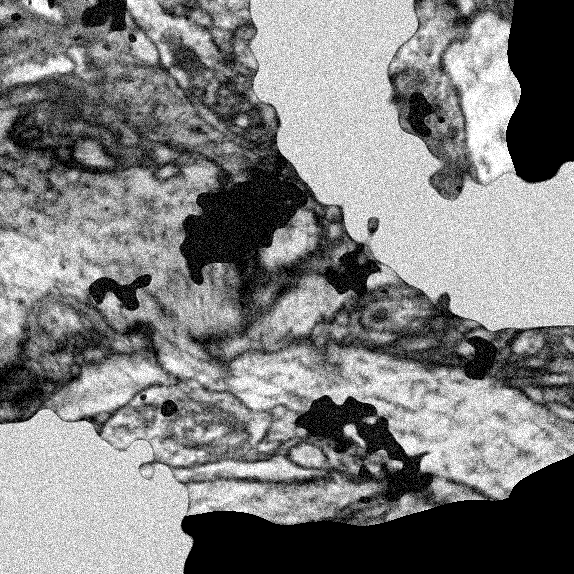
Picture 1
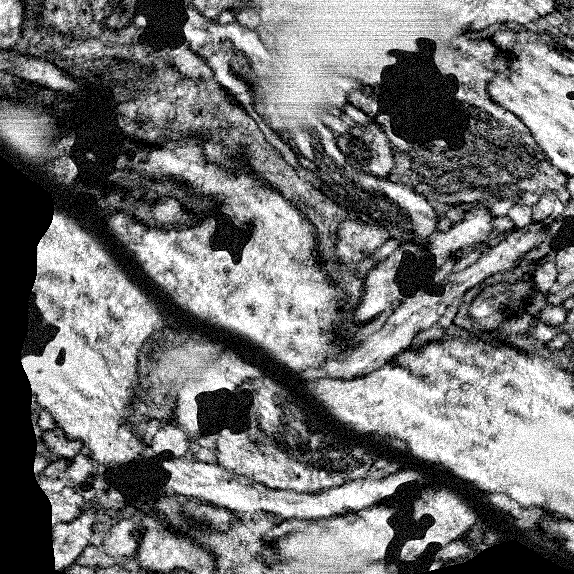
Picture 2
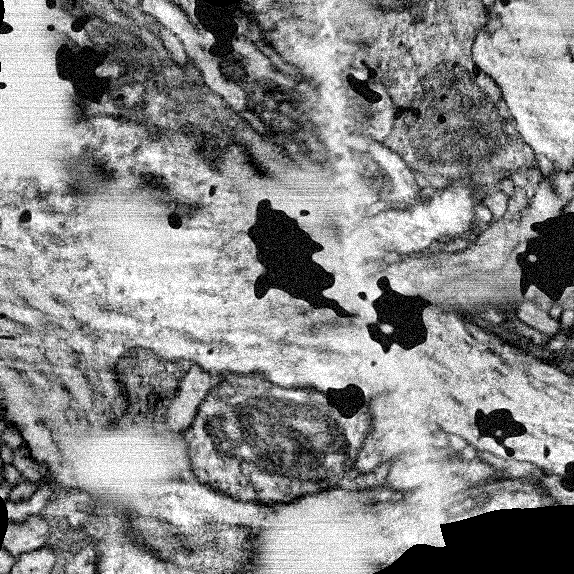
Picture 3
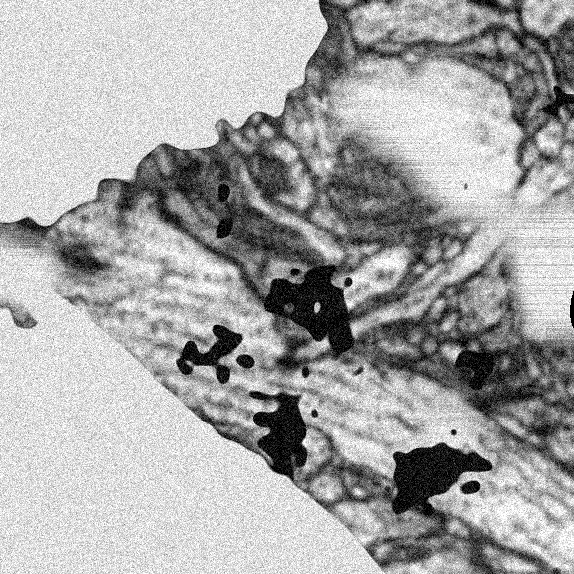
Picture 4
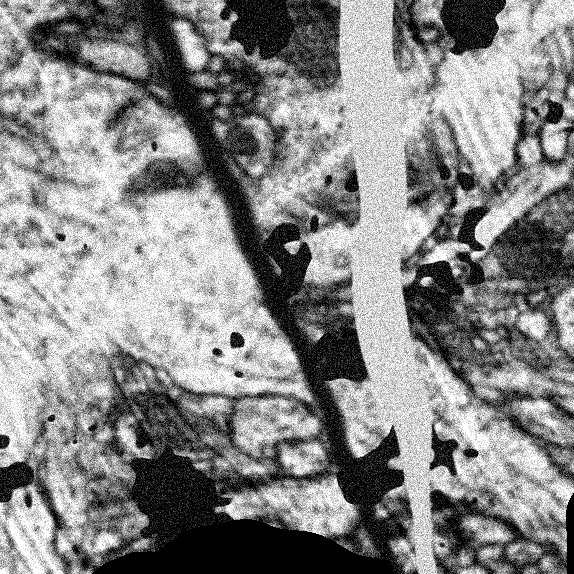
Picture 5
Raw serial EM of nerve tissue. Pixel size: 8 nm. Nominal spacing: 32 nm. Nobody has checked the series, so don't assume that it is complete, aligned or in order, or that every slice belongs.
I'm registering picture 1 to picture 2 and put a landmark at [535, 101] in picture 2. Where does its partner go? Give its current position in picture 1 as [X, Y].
[477, 73]

